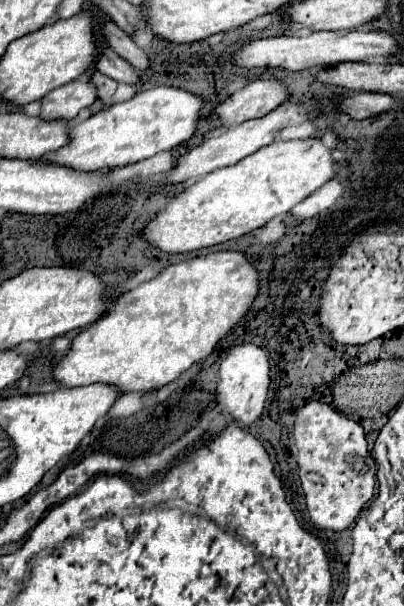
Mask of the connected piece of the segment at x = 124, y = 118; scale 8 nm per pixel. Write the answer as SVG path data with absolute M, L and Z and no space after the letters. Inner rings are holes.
M166 85L154 87L150 91L136 93L124 103L104 107L98 113L92 113L86 121L72 125L68 133L68 145L56 153L48 153L48 159L50 163L86 173L138 163L142 159L154 157L160 151L170 151L182 141L188 141L196 129L200 109L202 99L184 89Z

